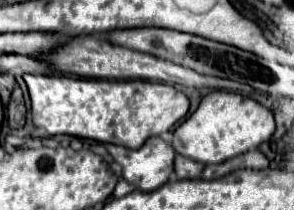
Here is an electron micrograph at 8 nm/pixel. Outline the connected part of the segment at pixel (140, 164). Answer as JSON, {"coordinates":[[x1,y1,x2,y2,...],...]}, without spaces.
{"coordinates":[[150,137,140,149,114,147,112,157,122,165,122,175,140,191,154,191,162,187,174,163,174,149,160,137]]}

